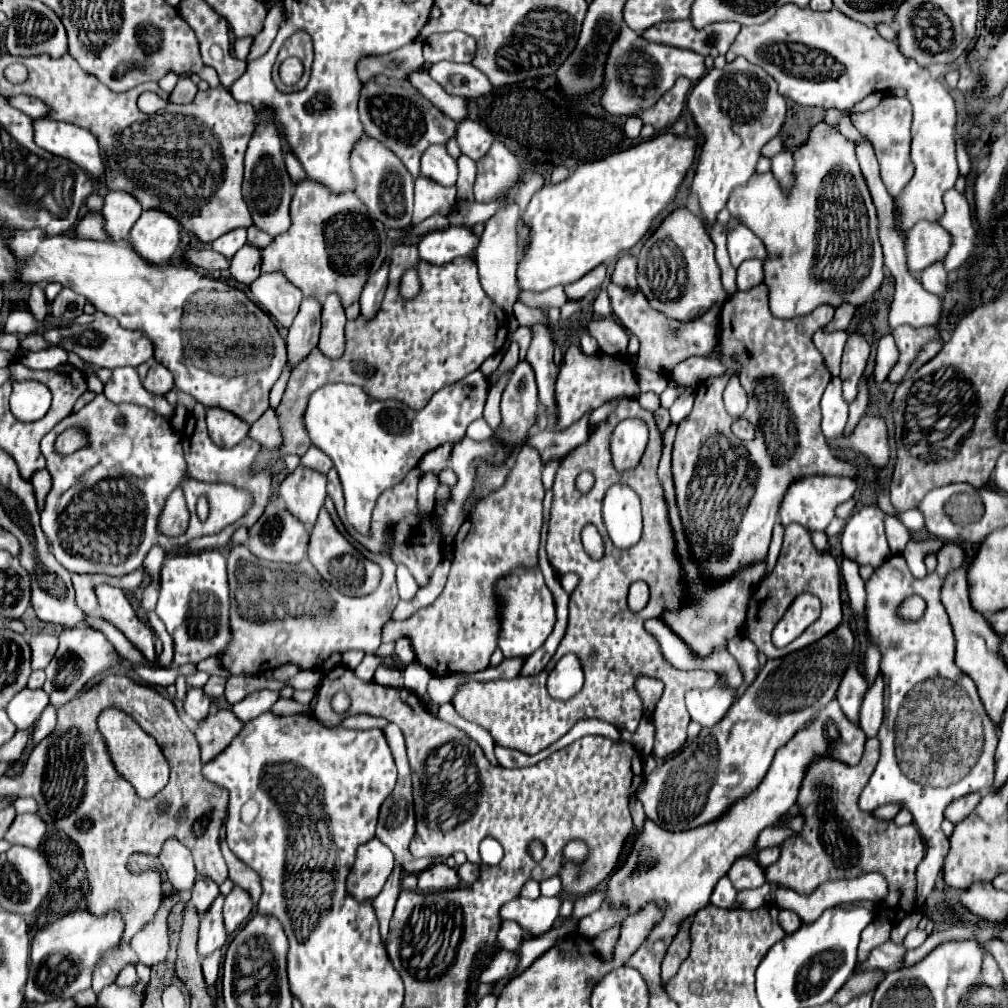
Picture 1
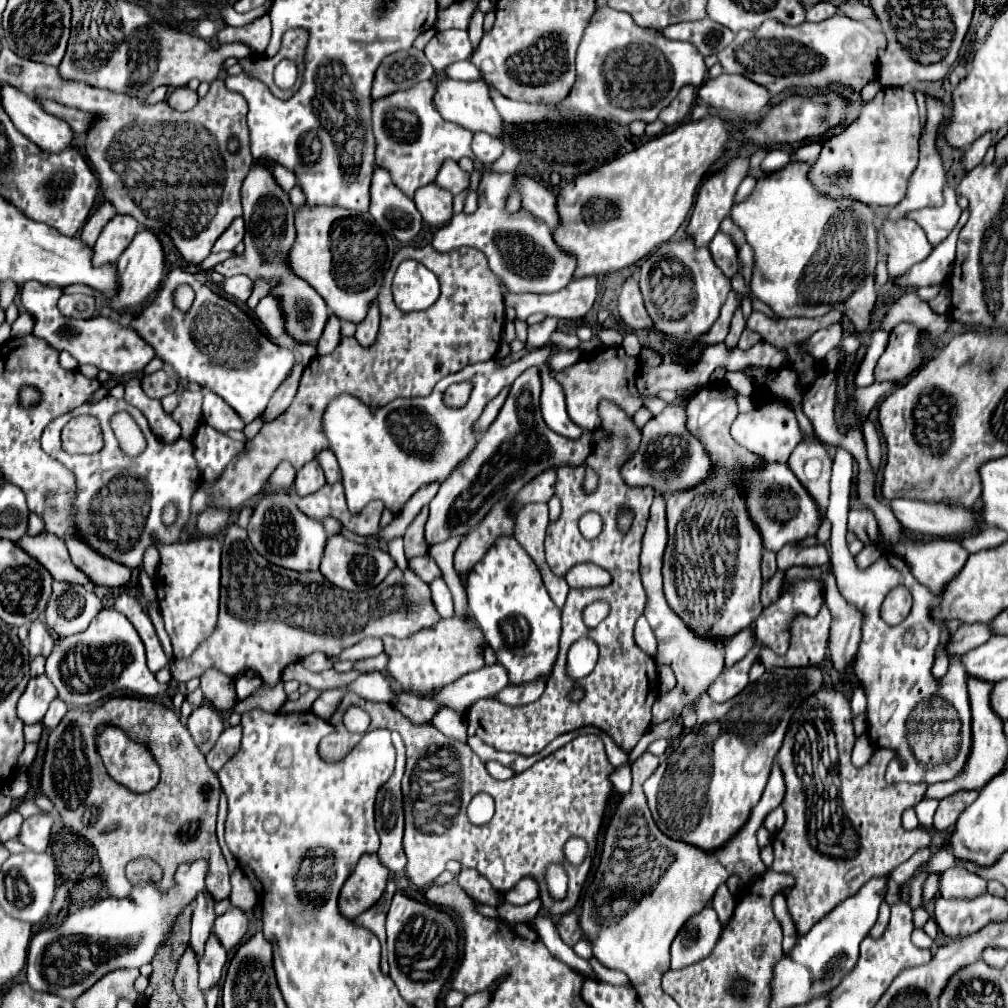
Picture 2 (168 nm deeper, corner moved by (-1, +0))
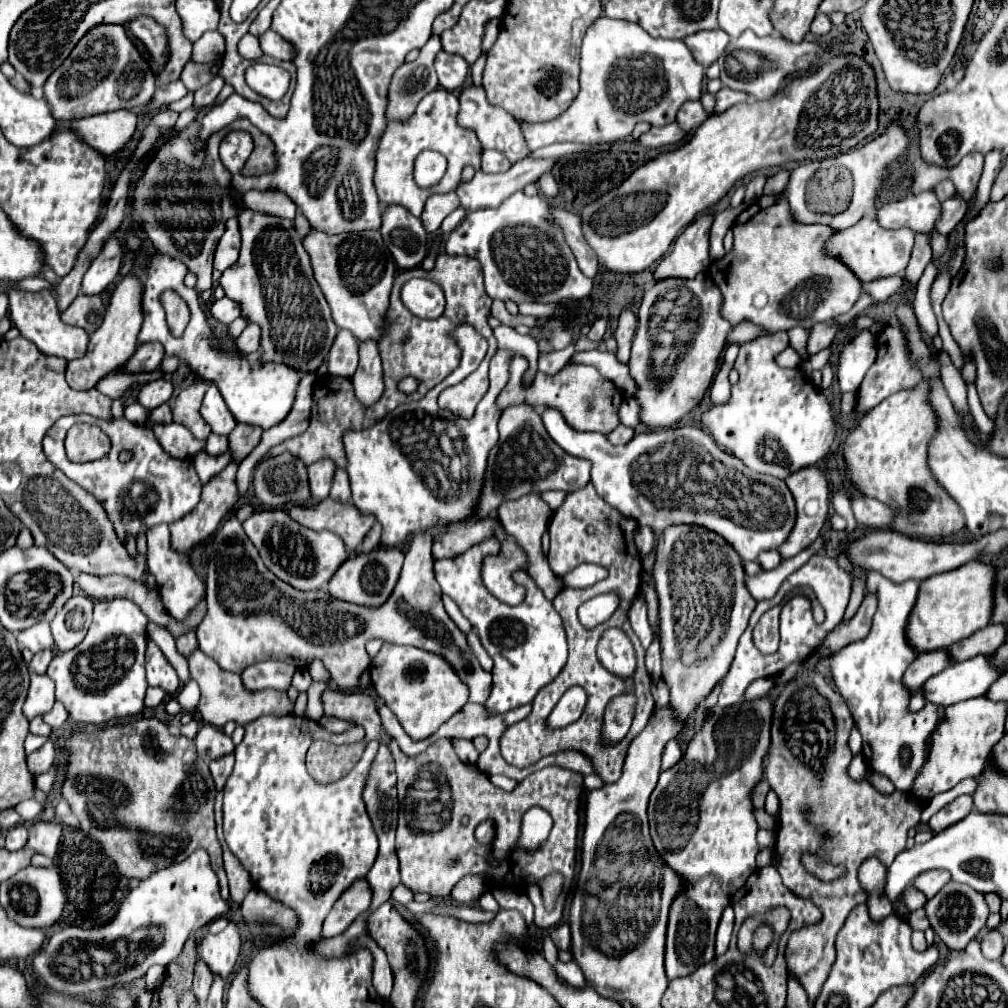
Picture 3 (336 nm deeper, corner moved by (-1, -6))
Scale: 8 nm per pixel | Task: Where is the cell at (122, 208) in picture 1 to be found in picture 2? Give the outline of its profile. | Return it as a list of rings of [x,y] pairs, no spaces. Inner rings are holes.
[[[116,214],[112,222],[108,222],[102,232],[98,242],[94,244],[94,264],[106,264],[106,262],[116,262],[118,256],[128,248],[128,242],[132,242],[134,234],[138,230],[138,222],[132,216],[126,214]]]

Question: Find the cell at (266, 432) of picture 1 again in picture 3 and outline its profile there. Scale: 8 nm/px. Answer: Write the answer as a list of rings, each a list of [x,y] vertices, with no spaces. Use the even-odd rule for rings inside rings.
[[[210,434],[210,436],[208,436],[208,444],[206,444],[206,448],[204,448],[206,454],[218,456],[218,454],[224,454],[226,450],[228,450],[226,436],[216,436],[216,434]]]

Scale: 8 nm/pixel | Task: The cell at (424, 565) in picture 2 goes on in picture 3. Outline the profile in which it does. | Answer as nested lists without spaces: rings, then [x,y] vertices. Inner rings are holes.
[[[486,538],[480,544],[474,544],[466,552],[436,560],[434,576],[444,594],[448,594],[462,610],[462,614],[470,620],[472,628],[478,632],[478,638],[484,650],[494,660],[492,668],[492,694],[484,702],[484,708],[490,716],[506,714],[522,704],[530,704],[536,692],[552,682],[566,664],[568,646],[566,632],[562,628],[562,620],[558,612],[552,608],[552,602],[546,600],[536,588],[534,580],[526,572],[514,572],[514,582],[526,588],[526,598],[520,606],[508,606],[496,600],[484,584],[480,584],[480,564],[486,554],[496,554],[500,550],[500,542],[496,538]]]

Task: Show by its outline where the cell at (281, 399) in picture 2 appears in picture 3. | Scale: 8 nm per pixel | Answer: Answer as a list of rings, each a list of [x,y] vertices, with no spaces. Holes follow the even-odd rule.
[[[238,424],[230,434],[228,434],[228,452],[232,456],[232,462],[240,464],[260,442],[262,430],[252,428],[250,424]]]

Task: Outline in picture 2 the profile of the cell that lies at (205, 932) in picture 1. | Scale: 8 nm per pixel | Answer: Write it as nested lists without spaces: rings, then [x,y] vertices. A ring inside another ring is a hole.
[[[210,934],[204,954],[198,960],[198,970],[200,970],[200,988],[206,992],[210,986],[214,986],[220,976],[222,976],[222,968],[228,960],[228,952],[224,950],[224,946],[220,944],[220,940],[216,938],[216,934]]]

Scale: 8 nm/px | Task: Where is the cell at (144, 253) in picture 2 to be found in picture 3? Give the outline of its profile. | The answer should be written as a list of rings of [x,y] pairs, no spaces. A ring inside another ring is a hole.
[[[132,274],[122,278],[122,282],[114,288],[110,304],[108,304],[106,318],[104,318],[102,326],[96,332],[90,334],[90,342],[88,342],[86,354],[82,358],[76,358],[76,360],[68,362],[66,380],[68,380],[70,388],[82,390],[82,392],[92,390],[92,388],[96,388],[96,384],[104,376],[116,374],[132,358],[132,352],[136,352],[136,336],[140,332],[140,326],[142,326],[140,288],[142,288],[142,280],[132,276]]]

